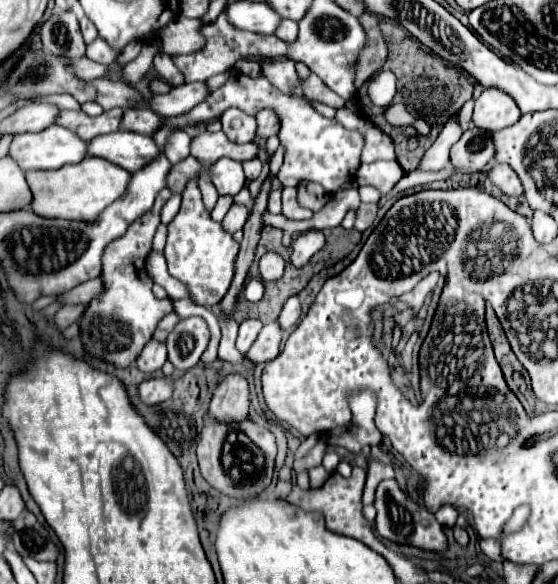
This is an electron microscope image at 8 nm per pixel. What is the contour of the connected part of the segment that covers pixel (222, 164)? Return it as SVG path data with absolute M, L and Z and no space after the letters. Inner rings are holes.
M221 157L209 167L211 183L215 185L219 195L237 195L245 185L243 167L239 161L233 161L229 157Z

